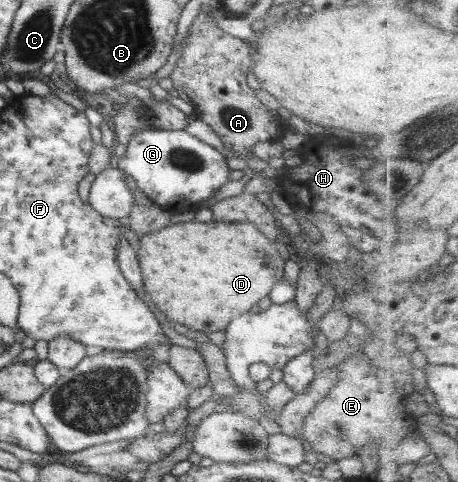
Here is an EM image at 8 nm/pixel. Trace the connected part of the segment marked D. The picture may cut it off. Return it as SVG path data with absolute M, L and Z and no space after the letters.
M182 222L144 234L139 239L137 259L149 299L152 298L152 303L172 324L184 324L198 332L227 330L231 320L253 310L260 300L270 295L272 287L284 279L286 261L280 257L278 248L248 222Z

